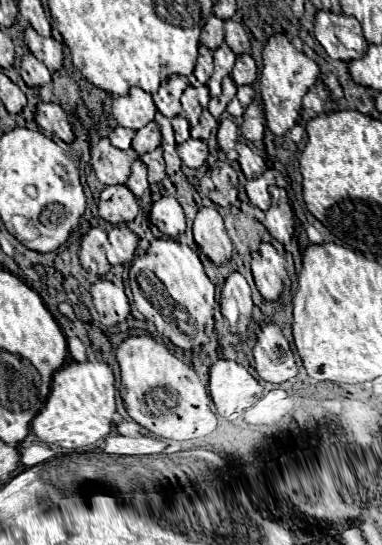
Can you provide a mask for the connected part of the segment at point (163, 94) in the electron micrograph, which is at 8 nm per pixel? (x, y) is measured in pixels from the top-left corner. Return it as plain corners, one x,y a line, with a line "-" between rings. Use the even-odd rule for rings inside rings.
169,76
167,80
161,82
161,88
159,88
159,92
153,96
153,98
155,98
153,102
155,102
157,110
159,110
163,116
173,118
173,116
177,116
177,114
181,112
181,102
179,102
179,98
181,98
183,90
187,88
187,84
189,84
189,80
187,80
185,76

